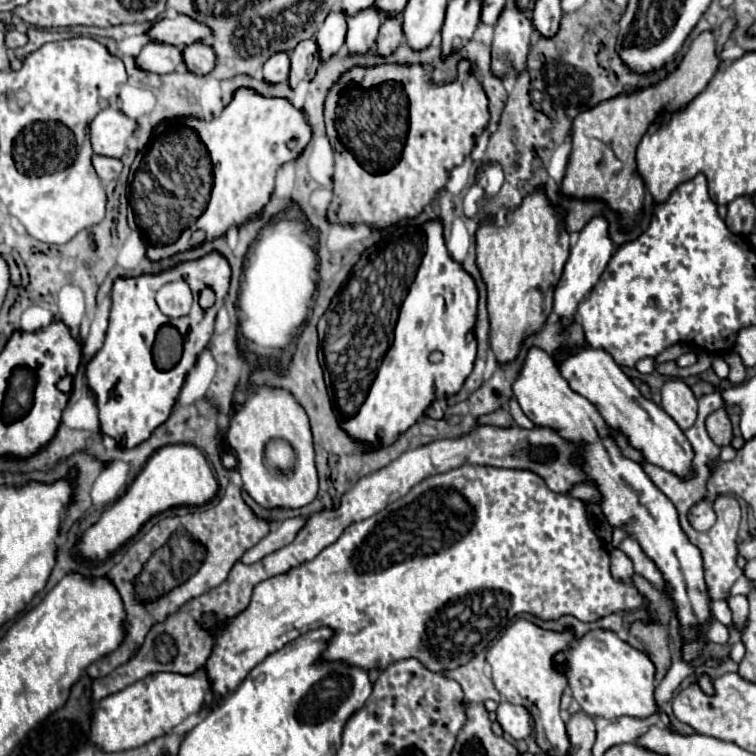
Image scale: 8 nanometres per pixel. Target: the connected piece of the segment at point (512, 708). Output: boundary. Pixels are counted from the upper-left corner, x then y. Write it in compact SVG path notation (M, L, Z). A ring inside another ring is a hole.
M502 701L496 713L498 713L498 723L502 725L502 729L514 739L528 739L532 735L534 719L530 717L526 707Z

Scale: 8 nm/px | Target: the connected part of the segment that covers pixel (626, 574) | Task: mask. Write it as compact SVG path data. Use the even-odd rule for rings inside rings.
M614 549L610 553L610 561L612 561L612 577L618 579L618 581L630 583L632 581L632 575L634 575L632 561L620 549Z

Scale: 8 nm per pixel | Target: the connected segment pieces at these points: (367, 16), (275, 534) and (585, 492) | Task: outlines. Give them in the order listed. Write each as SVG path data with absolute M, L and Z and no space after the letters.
M370 7L356 17L348 19L348 33L346 33L346 49L350 55L366 55L372 51L378 29L382 25L382 15Z
M302 517L286 519L284 523L276 525L264 539L260 539L252 549L248 549L248 551L244 553L244 563L246 563L246 565L252 565L254 561L260 561L262 557L266 557L266 555L282 549L284 545L292 543L302 525L304 525L304 519L302 519Z
M582 483L582 485L572 485L572 489L566 493L566 495L572 495L572 497L576 497L576 499L590 499L590 501L594 501L594 503L600 503L600 495L598 495L598 491L594 491L594 487L592 485L586 485L586 483Z

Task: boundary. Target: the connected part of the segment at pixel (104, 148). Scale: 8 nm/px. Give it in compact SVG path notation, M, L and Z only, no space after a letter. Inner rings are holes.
M108 107L100 111L90 125L94 153L120 159L128 151L126 141L136 133L136 129L138 123L126 117L120 109Z

